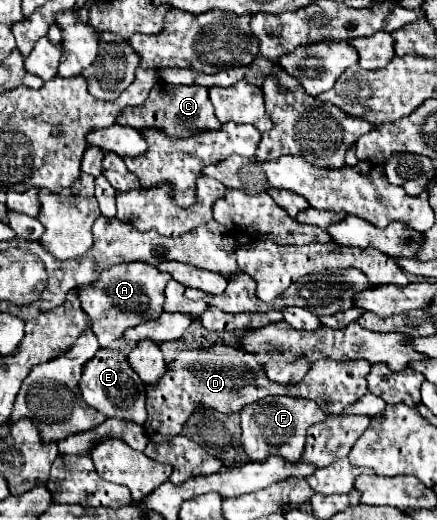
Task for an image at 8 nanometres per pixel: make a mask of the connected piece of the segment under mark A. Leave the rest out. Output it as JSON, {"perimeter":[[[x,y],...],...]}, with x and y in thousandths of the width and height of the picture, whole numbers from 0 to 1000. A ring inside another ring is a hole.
{"perimeter":[[[295,506],[268,510],[231,525],[231,537],[204,552],[185,552],[185,590],[208,613],[208,633],[227,652],[227,663],[240,671],[263,652],[281,644],[286,633],[309,629],[318,621],[359,613],[373,598],[378,579],[378,548],[396,533],[378,521],[364,521],[355,510],[341,506]]]}

